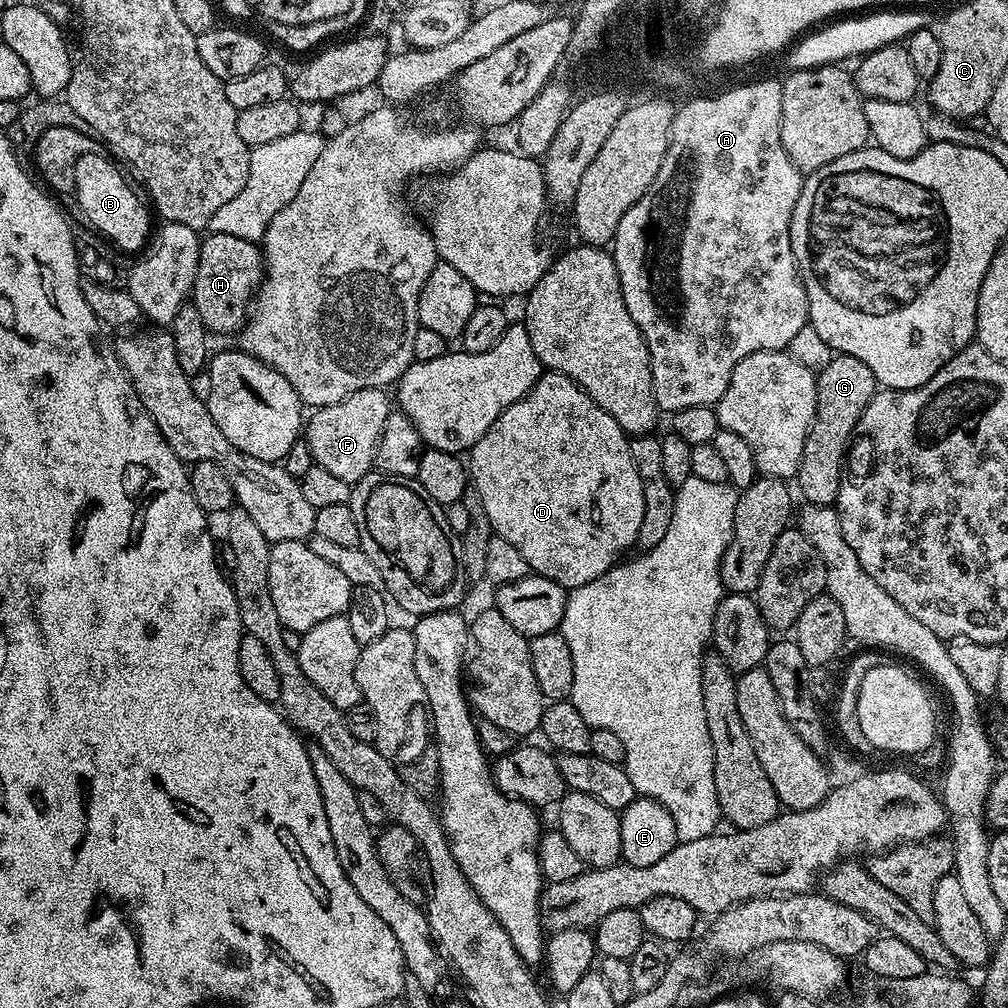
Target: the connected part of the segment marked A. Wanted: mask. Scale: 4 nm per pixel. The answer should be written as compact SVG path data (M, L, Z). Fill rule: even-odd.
M779 79L756 80L753 84L737 83L728 92L707 94L708 96L700 96L697 100L688 100L684 105L681 103L672 123L666 158L662 158L662 166L654 182L650 182L650 190L646 190L646 194L642 194L642 198L638 198L638 202L634 202L634 206L630 206L626 214L622 214L622 222L618 222L616 239L610 245L612 260L618 270L626 310L630 310L630 318L634 318L648 347L656 406L661 413L671 414L686 410L686 406L715 406L722 394L726 394L726 386L730 386L730 374L734 374L734 366L738 366L742 358L746 358L751 352L778 352L787 349L794 334L798 334L798 330L802 330L802 326L808 323L806 290L800 280L800 271L796 268L790 242L790 222L794 206L798 202L802 173L794 166L794 162L790 162L782 146L780 85Z

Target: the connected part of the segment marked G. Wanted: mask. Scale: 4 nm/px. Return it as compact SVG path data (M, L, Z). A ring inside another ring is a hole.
M839 354L833 355L832 361L826 365L825 368L819 372L816 378L816 416L812 420L812 426L808 429L808 437L804 443L804 449L802 450L802 462L798 466L794 477L795 487L798 489L800 487L800 492L805 497L803 498L809 504L827 504L829 506L835 505L836 495L838 494L838 486L840 485L840 477L844 475L846 471L846 453L850 447L850 441L853 439L854 433L856 431L856 423L862 418L862 414L866 410L866 406L870 402L870 398L878 391L878 385L874 374L870 370L870 366L866 366L866 362L858 362L858 358L850 358L849 356L842 356Z

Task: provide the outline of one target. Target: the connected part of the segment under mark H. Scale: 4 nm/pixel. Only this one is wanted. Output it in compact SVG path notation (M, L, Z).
M208 232L200 241L198 254L198 272L194 274L194 286L190 302L197 308L199 317L205 324L207 331L239 333L244 326L244 321L250 311L250 305L260 287L264 275L264 257L261 249L253 241L246 238L234 238L234 234L218 234Z

